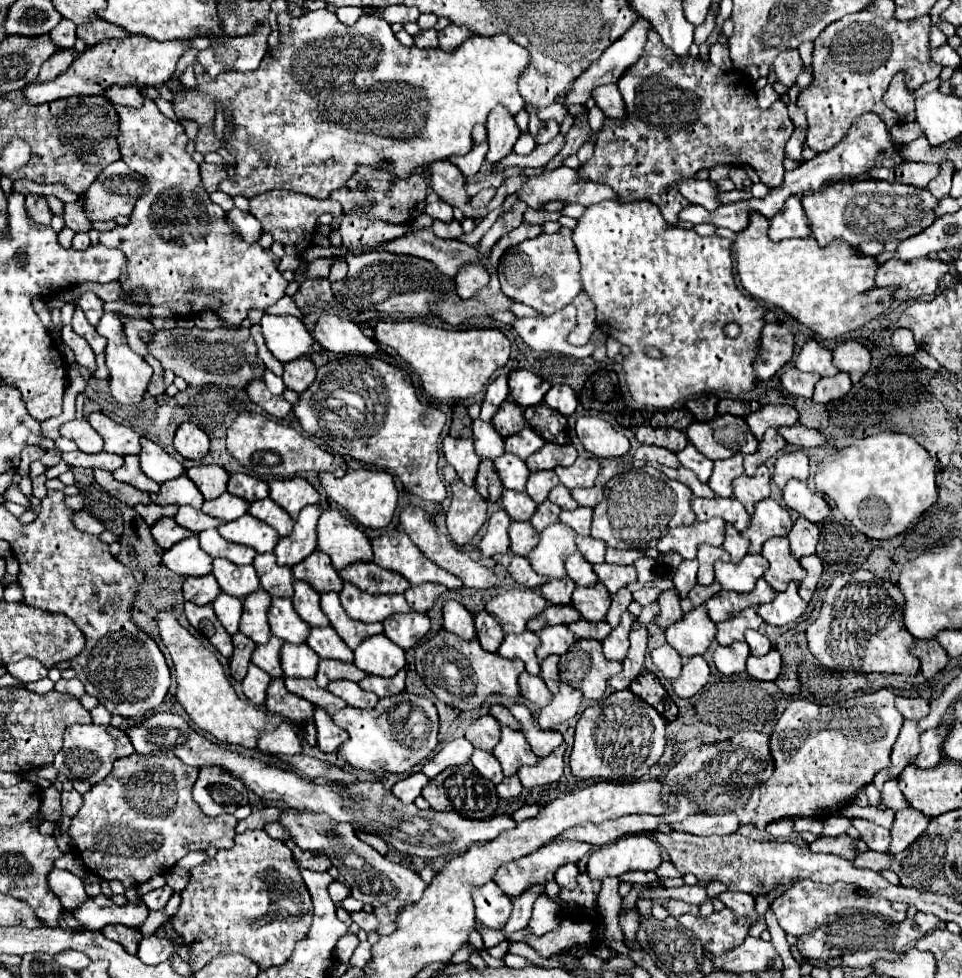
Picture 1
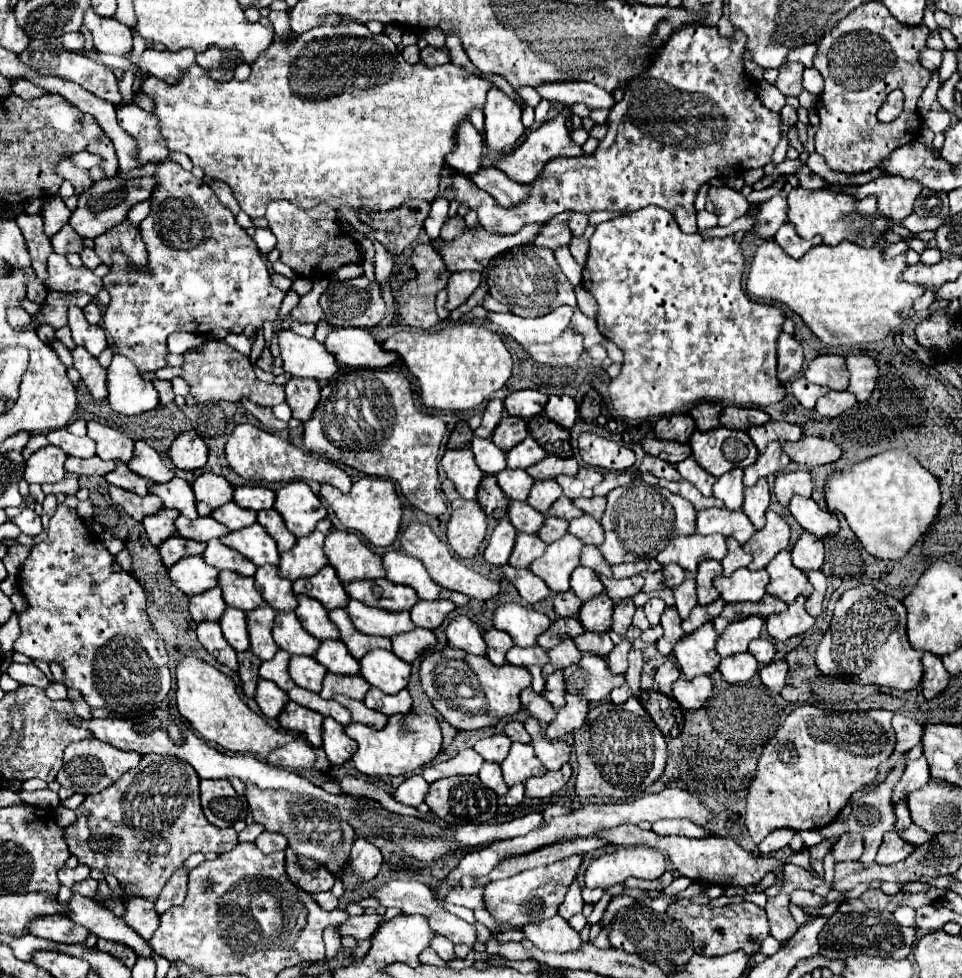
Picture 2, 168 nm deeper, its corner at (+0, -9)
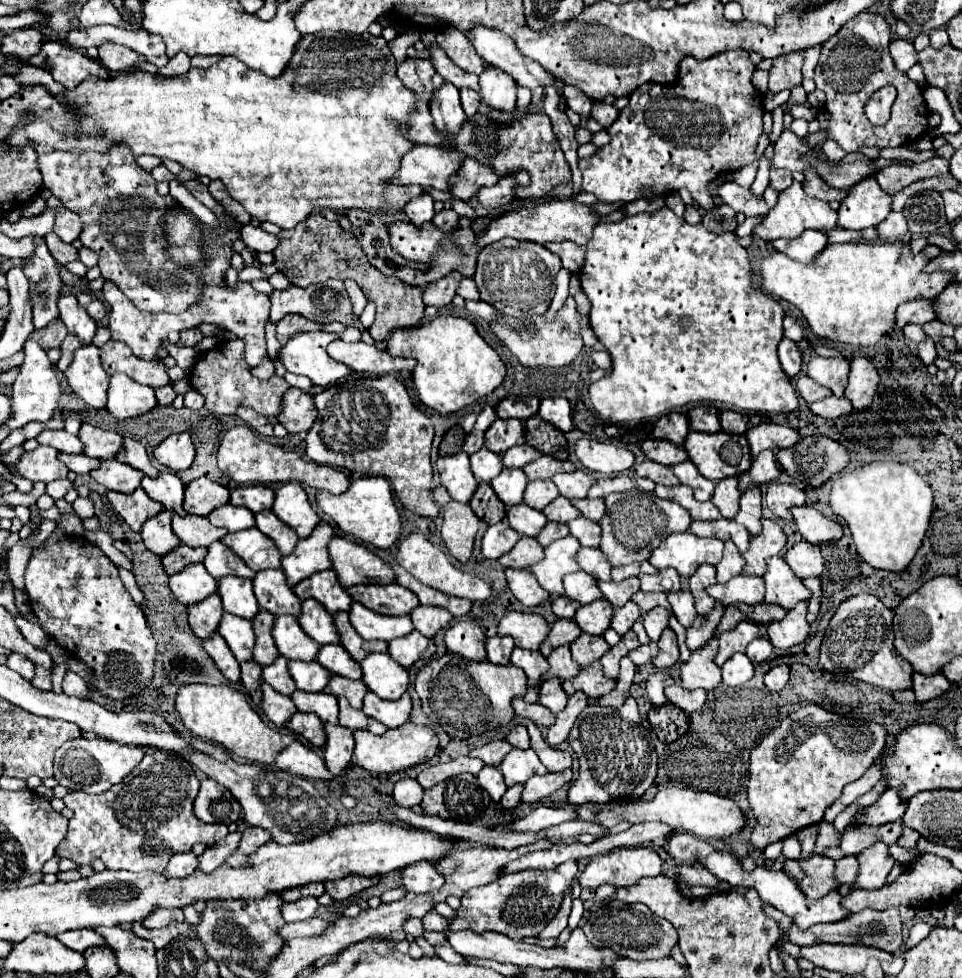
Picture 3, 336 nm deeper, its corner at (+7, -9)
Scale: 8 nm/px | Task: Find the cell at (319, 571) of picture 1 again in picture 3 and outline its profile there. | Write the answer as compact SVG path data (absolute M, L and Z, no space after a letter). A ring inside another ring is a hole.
M332 569L318 571L318 573L310 575L308 579L304 579L302 583L298 583L294 587L294 593L302 601L310 599L310 597L320 601L330 613L348 611L348 607L352 605L352 597L346 593L344 587L340 587L336 573Z

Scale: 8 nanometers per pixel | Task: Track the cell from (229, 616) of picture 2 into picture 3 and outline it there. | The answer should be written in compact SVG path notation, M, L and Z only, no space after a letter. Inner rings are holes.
M224 613L218 633L226 639L228 647L232 649L234 657L244 663L252 659L252 647L254 647L254 631L252 623L248 619L240 619L238 615Z

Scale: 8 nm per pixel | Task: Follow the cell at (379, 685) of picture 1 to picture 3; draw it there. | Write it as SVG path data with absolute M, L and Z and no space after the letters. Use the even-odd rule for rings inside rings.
M368 693L364 697L364 709L362 711L368 717L374 717L374 719L382 721L386 727L400 727L410 717L412 701L410 701L410 695L408 693L404 693L396 701L386 701L386 699L380 699L374 693Z

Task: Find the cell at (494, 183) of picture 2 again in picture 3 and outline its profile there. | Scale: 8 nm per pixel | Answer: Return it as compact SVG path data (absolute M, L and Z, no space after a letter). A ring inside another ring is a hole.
M418 145L408 155L404 155L400 163L400 171L396 171L396 179L392 183L400 185L430 185L438 191L448 191L448 177L464 163L464 155L458 151L448 151L440 147L428 147L428 145Z

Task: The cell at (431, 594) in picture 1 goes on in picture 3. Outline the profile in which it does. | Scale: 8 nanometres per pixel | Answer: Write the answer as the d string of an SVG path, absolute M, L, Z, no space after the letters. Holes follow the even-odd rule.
M416 607L412 613L410 613L412 621L414 621L414 627L416 631L420 631L424 637L432 639L440 629L444 629L450 621L452 621L452 615L442 609L442 607Z

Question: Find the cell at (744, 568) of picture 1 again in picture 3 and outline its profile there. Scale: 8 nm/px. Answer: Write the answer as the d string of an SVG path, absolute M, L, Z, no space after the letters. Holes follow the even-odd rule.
M738 575L738 577L732 577L724 585L720 583L710 585L706 591L710 597L714 597L716 601L724 605L732 605L732 601L746 603L746 605L758 605L764 601L764 579Z

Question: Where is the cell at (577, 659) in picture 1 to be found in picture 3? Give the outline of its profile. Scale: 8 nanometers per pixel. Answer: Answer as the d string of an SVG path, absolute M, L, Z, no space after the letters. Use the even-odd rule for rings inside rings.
M596 661L590 667L580 669L580 673L574 679L570 679L570 681L566 679L562 683L562 687L564 687L566 695L572 695L576 691L584 691L588 697L598 699L598 697L610 693L616 687L616 681L604 677L602 665L600 665L600 661Z

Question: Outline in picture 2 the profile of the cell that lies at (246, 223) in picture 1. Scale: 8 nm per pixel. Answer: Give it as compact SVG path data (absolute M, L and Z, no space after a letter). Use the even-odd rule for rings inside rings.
M251 227L247 229L247 233L251 235L251 239L257 243L259 251L263 255L267 255L273 247L275 247L275 235L269 229L261 229L261 227Z

